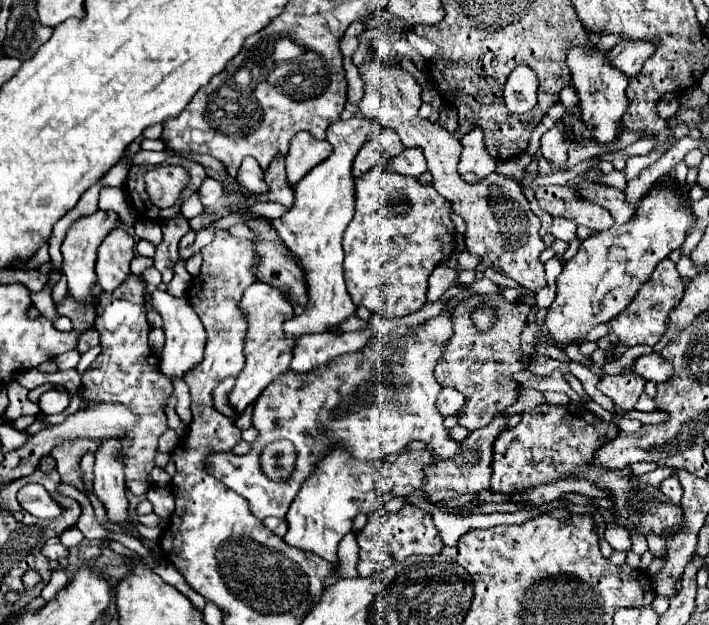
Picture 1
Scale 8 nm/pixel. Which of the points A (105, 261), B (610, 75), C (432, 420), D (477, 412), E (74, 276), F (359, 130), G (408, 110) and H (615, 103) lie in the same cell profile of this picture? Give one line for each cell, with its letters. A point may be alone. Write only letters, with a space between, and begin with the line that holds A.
A
B H
C
D
E
F
G

